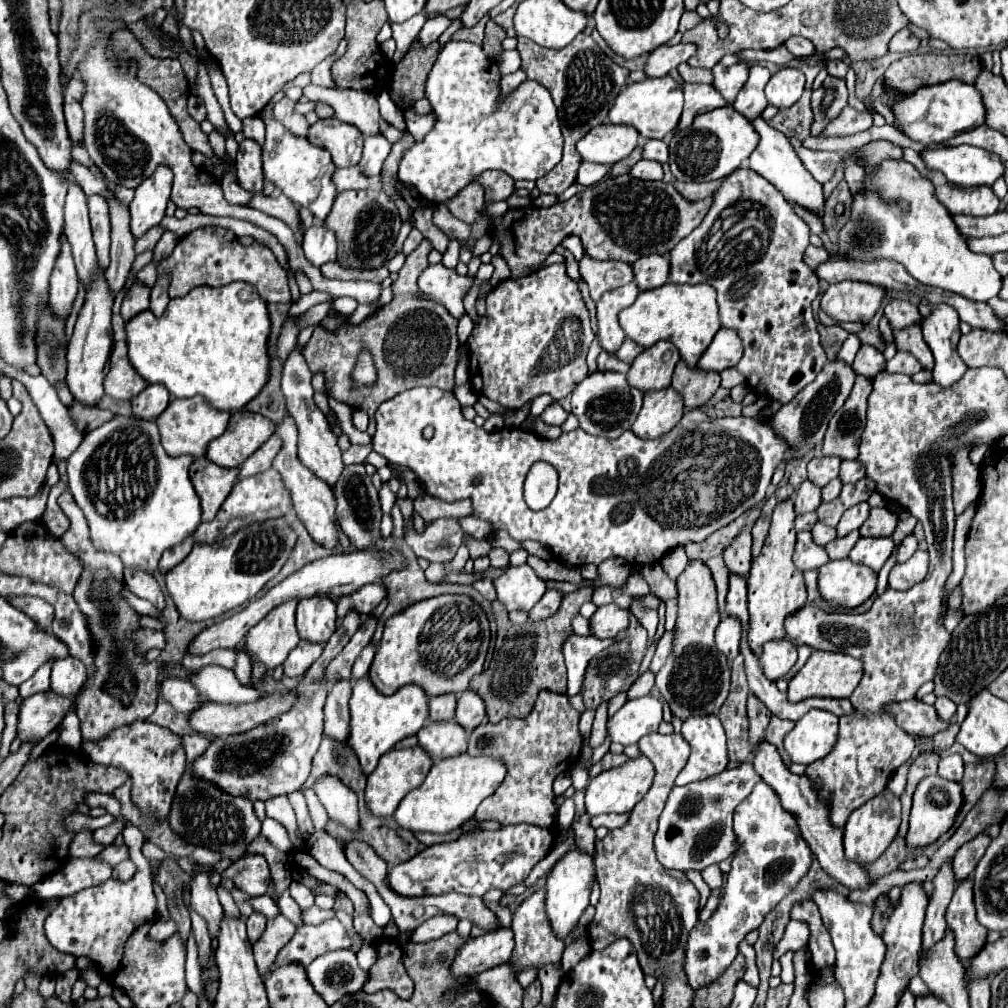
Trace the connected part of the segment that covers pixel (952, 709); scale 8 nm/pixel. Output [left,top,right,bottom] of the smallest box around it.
[934,696,956,720]

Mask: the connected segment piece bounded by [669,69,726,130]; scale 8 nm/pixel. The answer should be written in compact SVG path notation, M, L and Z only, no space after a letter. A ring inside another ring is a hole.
M672 69L669 75L684 90L684 112L680 116L680 122L678 122L676 130L688 128L698 114L704 114L704 112L710 112L714 108L726 106L726 100L718 92L714 92L714 86L712 84L688 84L688 82L684 82L680 78L677 69Z

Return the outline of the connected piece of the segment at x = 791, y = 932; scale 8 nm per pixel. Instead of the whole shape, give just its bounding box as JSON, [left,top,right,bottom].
[774,920,810,958]

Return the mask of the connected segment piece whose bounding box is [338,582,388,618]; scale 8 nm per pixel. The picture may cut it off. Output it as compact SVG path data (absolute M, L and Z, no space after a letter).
M384 582L366 584L360 590L340 598L340 602L338 602L338 618L342 618L350 608L358 610L360 614L370 614L386 596L388 596L388 590L386 590Z

